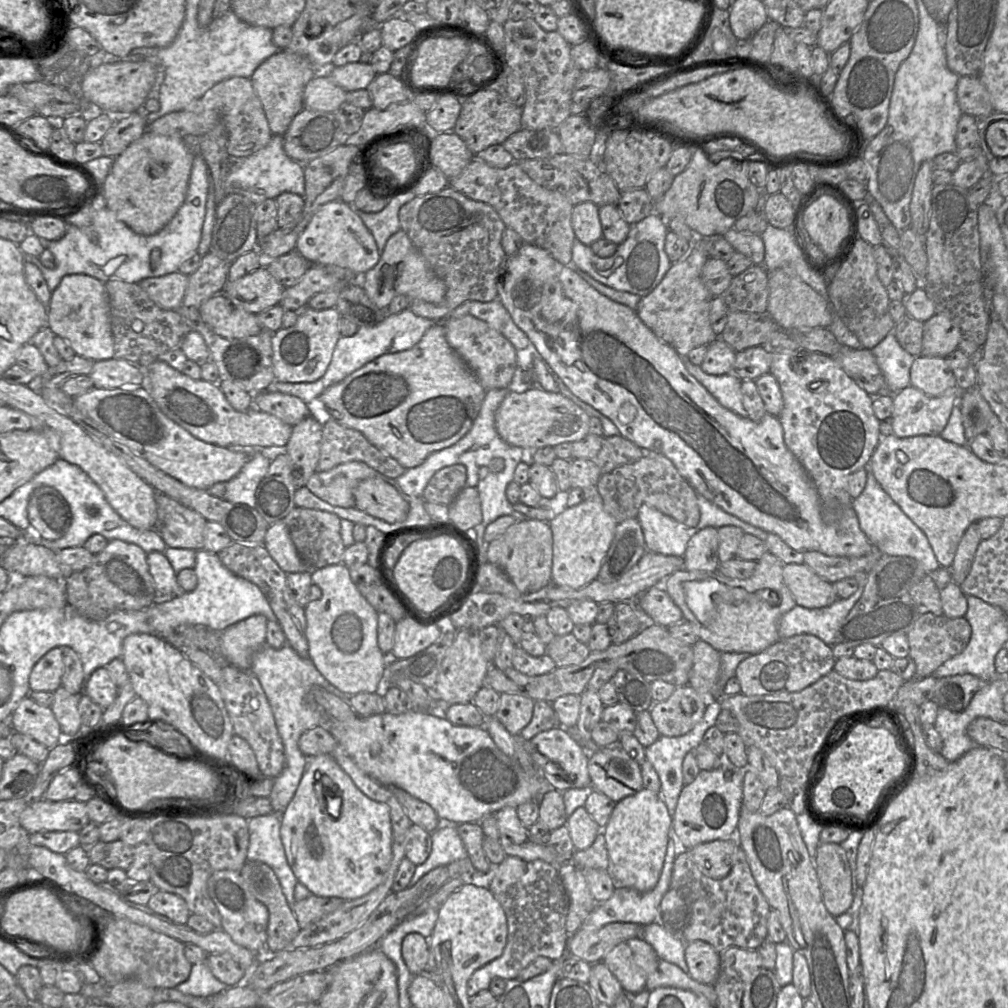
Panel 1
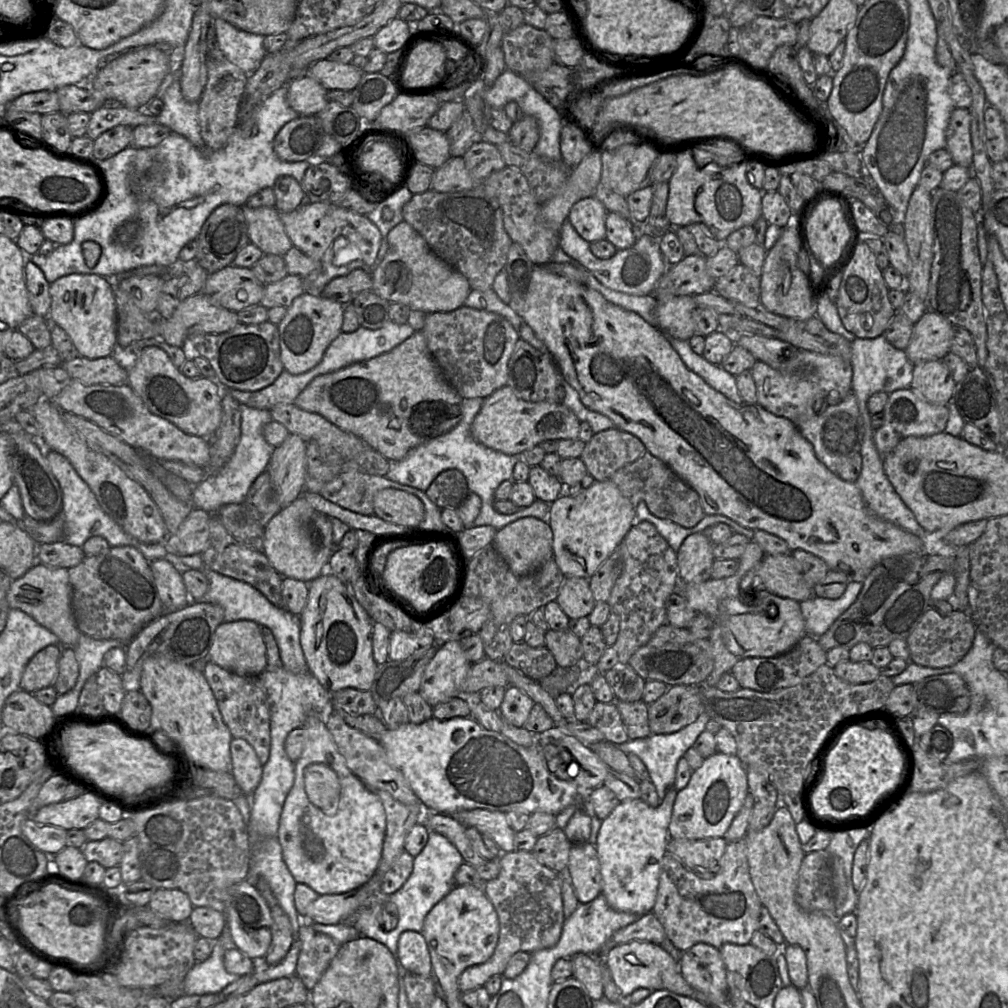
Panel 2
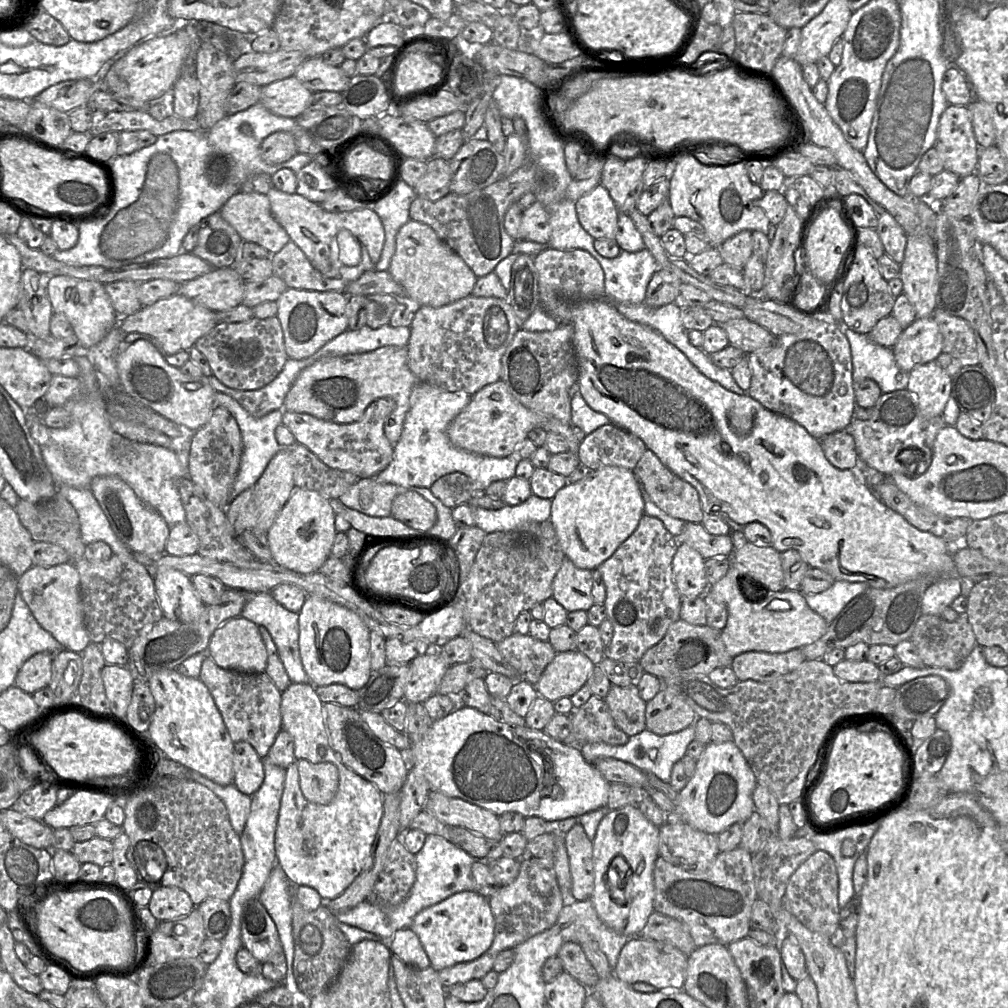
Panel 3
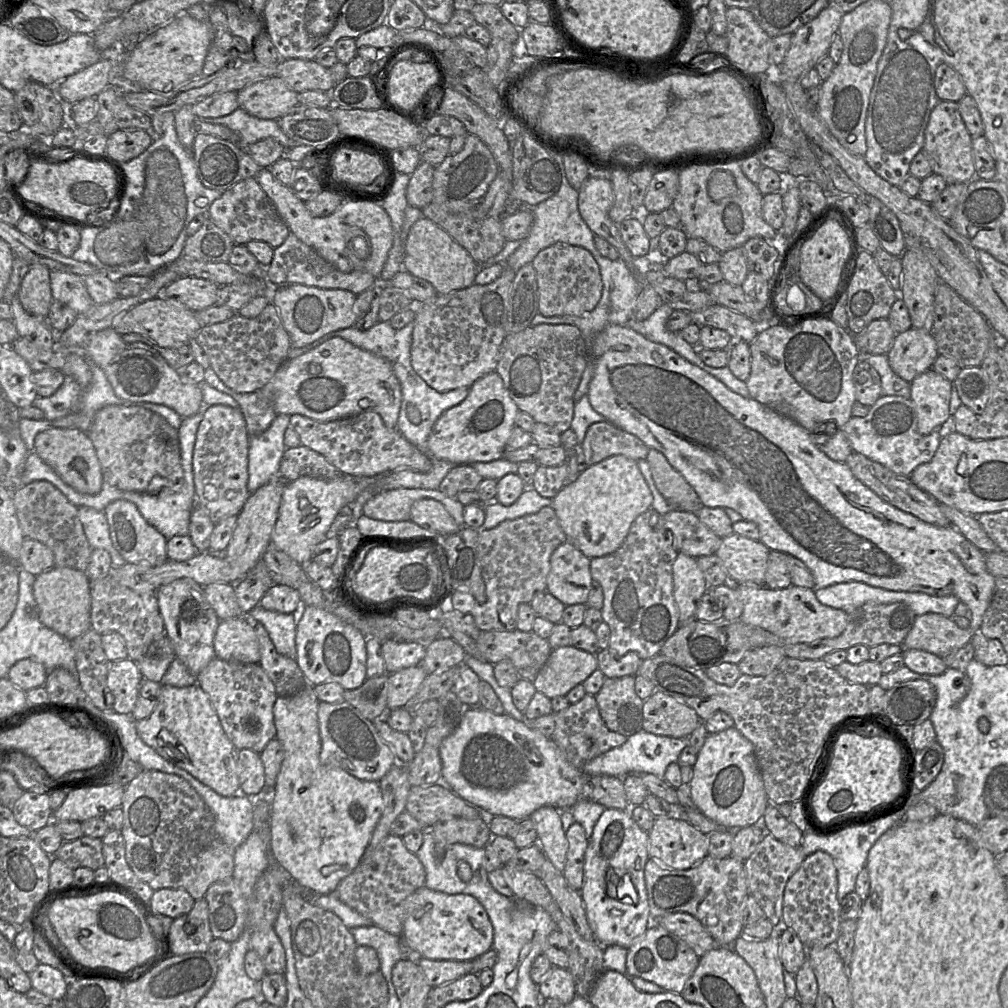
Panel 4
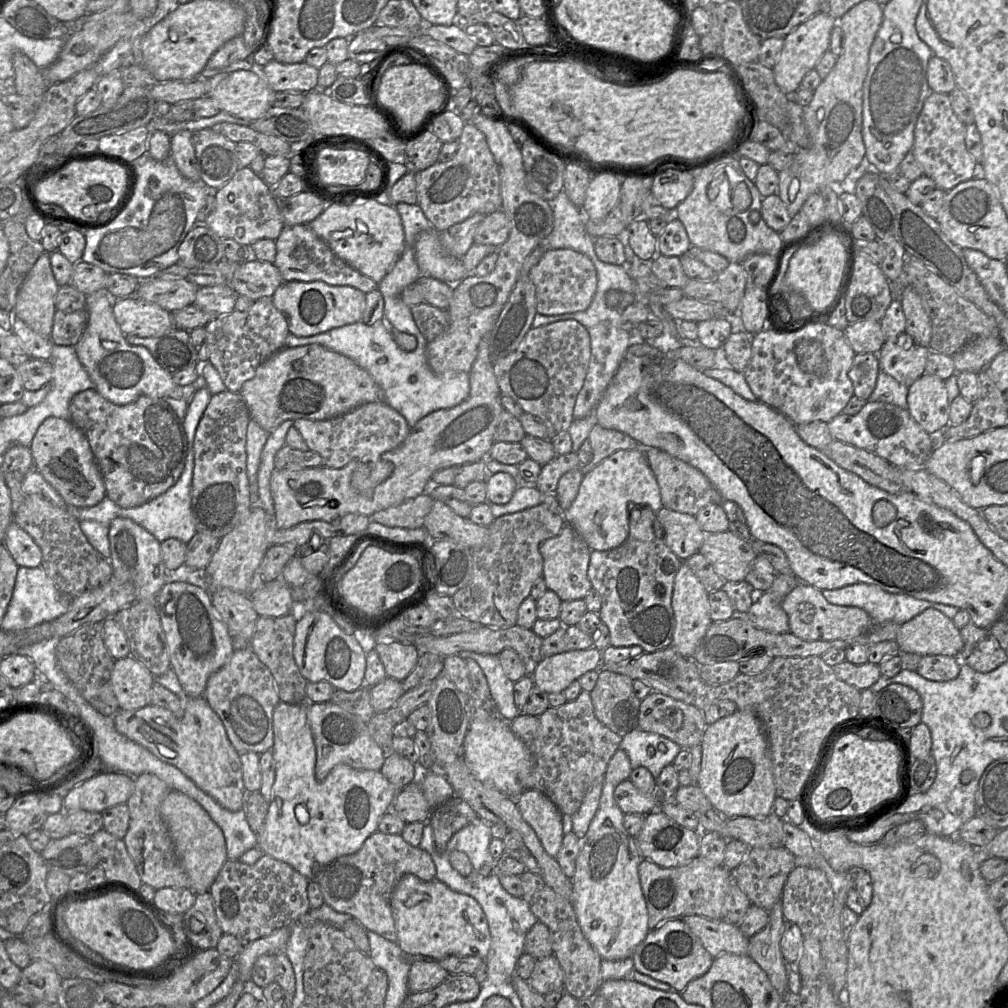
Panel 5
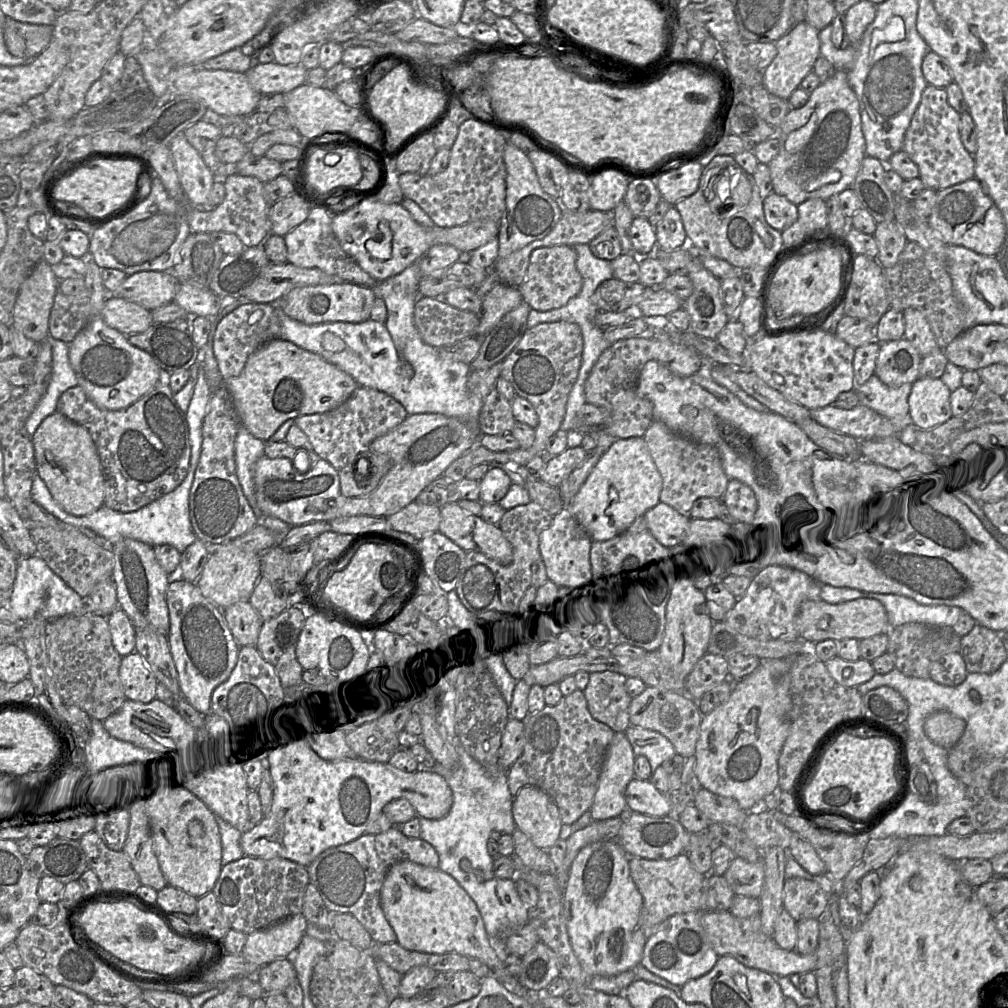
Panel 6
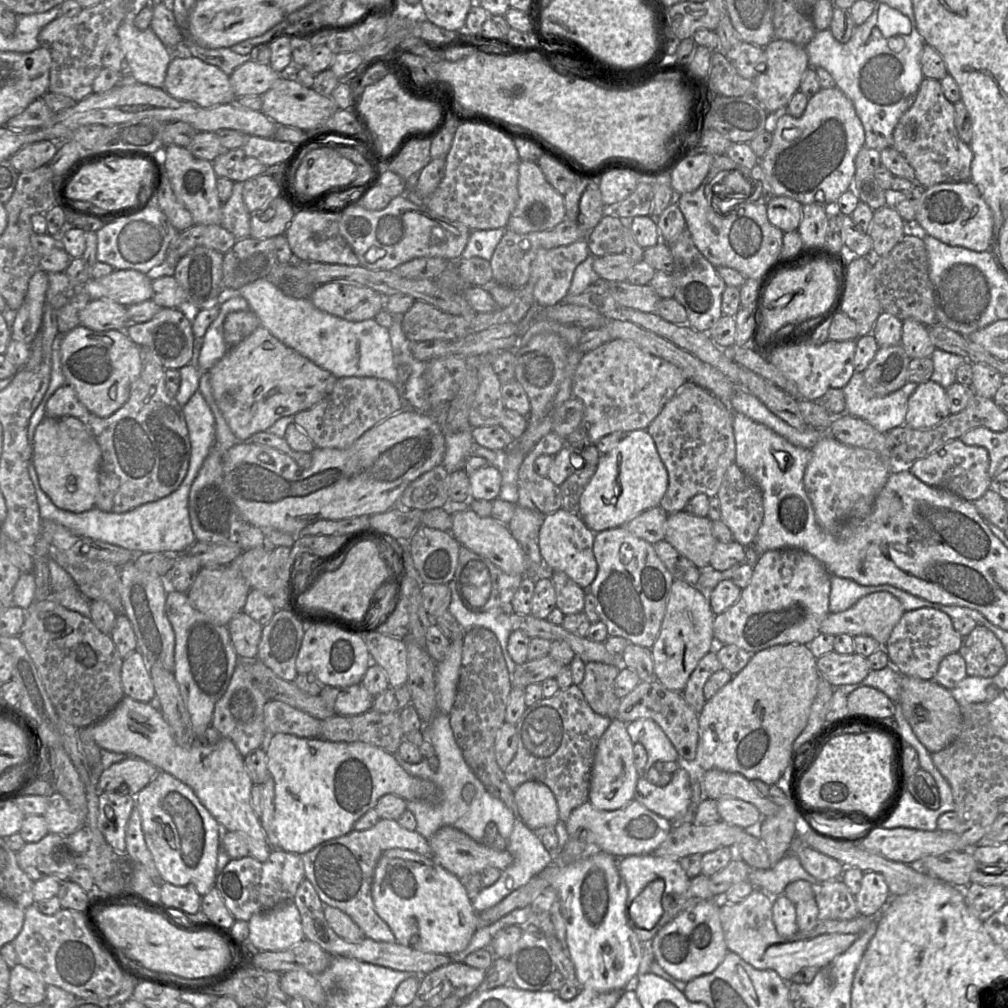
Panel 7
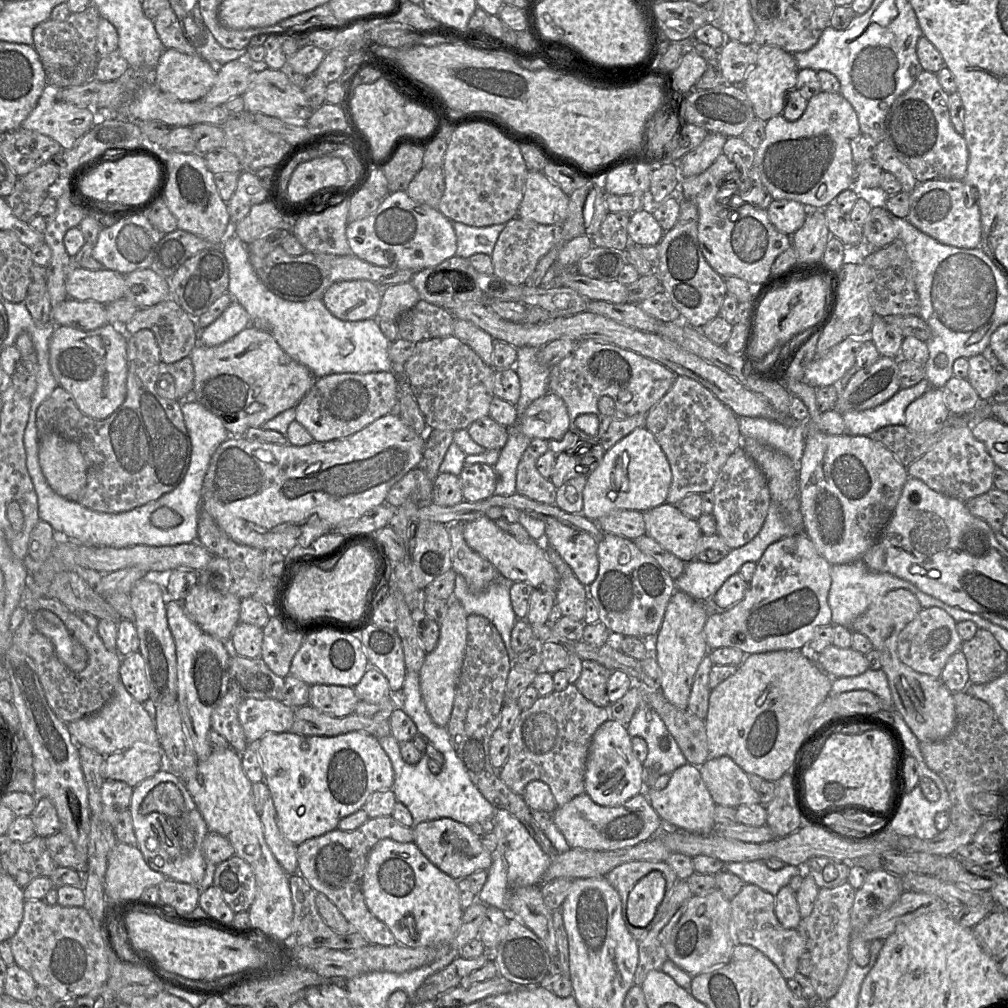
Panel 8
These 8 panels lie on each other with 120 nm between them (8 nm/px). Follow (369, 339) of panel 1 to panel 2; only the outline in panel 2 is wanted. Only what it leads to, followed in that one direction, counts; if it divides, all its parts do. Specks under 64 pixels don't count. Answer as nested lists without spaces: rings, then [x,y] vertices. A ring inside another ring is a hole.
[[[392,320],[387,322],[385,326],[376,330],[359,326],[359,328],[354,332],[341,332],[328,346],[321,361],[312,368],[321,372],[314,375],[307,381],[312,381],[319,375],[332,373],[353,363],[365,361],[386,353],[411,337],[415,332],[415,329],[409,323],[397,324]]]

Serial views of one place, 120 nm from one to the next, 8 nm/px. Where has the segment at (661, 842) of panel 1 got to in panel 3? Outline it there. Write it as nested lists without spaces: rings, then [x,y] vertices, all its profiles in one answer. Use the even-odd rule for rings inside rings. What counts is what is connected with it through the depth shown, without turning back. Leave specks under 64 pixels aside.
[[[631,804],[619,809],[606,811],[600,821],[593,843],[594,889],[589,898],[599,919],[611,930],[629,938],[638,937],[650,914],[654,911],[655,888],[653,869],[659,856],[659,827],[652,824],[639,810],[638,805]],[[615,857],[622,857],[629,865],[632,874],[625,879],[624,905],[616,904],[610,896],[606,875]]]

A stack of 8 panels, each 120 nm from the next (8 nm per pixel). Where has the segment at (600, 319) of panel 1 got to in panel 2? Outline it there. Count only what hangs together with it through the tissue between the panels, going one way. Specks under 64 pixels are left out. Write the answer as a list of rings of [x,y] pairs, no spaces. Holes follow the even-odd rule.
[[[534,265],[531,279],[525,292],[512,292],[508,304],[531,327],[536,337],[543,341],[549,354],[558,366],[563,379],[579,394],[581,402],[590,410],[605,415],[619,430],[636,436],[644,444],[646,451],[663,461],[677,476],[692,487],[699,495],[706,515],[724,515],[741,526],[753,530],[763,530],[783,539],[791,551],[801,549],[822,560],[830,569],[845,573],[850,580],[862,582],[871,570],[883,559],[906,553],[922,553],[925,545],[921,538],[905,529],[878,518],[870,512],[861,490],[855,482],[842,480],[821,463],[811,443],[806,440],[796,425],[789,419],[775,416],[756,404],[737,404],[709,386],[700,376],[689,370],[678,353],[671,346],[666,335],[646,322],[638,314],[607,301],[598,291],[568,278],[549,272],[545,266]]]

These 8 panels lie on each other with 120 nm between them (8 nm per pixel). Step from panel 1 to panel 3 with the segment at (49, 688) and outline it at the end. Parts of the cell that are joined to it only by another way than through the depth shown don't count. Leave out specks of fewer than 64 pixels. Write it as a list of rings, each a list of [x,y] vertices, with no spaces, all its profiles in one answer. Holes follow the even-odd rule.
[[[41,652],[30,657],[18,671],[15,686],[31,695],[49,687],[52,679],[53,655]]]

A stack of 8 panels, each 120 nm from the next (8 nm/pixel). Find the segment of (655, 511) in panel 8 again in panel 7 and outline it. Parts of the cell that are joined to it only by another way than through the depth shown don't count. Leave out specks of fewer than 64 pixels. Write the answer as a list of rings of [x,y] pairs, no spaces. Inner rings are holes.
[[[684,510],[668,514],[664,540],[700,570],[710,567],[710,558],[718,542],[707,516],[694,516]]]

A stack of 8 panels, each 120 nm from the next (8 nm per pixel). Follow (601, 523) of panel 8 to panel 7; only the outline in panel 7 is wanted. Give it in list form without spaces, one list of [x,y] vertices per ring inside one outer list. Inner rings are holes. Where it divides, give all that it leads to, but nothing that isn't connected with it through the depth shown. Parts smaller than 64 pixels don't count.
[[[657,506],[632,518],[624,526],[638,538],[654,544],[665,538],[667,516],[668,514]]]

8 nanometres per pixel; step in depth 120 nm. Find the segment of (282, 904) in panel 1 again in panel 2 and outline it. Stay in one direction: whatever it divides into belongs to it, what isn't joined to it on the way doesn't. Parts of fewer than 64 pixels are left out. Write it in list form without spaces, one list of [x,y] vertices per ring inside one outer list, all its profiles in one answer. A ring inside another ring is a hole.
[[[258,879],[256,888],[268,905],[273,919],[272,940],[264,961],[267,965],[276,965],[286,956],[295,939],[293,928],[269,884]]]

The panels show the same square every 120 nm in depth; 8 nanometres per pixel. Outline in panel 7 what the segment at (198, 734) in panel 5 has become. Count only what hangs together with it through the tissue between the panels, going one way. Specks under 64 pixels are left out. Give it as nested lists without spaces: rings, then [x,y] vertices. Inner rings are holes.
[[[124,696],[106,717],[86,728],[100,749],[141,758],[188,785],[224,830],[246,837],[249,856],[259,862],[268,859],[273,848],[251,805],[254,784],[244,765],[244,757],[230,739],[222,737],[211,746],[195,743],[183,748],[175,742],[160,710],[128,696]]]

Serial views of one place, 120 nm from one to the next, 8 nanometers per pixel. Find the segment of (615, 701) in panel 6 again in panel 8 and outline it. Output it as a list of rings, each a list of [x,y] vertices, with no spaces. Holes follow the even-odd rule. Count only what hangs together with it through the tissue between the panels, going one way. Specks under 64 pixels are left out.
[[[593,660],[582,661],[582,671],[574,683],[579,692],[598,707],[608,708],[607,683],[612,671]]]

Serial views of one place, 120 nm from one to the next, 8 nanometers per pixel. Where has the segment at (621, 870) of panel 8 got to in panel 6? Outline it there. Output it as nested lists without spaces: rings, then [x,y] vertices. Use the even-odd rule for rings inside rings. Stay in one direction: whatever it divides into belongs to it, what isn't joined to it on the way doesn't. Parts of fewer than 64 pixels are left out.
[[[687,853],[665,860],[630,857],[629,869],[631,878],[643,898],[640,925],[646,938],[652,935],[658,925],[675,914],[704,912],[706,875],[692,867]]]

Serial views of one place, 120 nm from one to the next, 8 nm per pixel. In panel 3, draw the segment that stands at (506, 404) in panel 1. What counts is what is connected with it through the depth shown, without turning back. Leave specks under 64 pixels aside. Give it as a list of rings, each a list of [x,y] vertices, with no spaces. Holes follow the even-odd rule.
[[[502,380],[484,386],[476,392],[469,404],[451,421],[447,429],[447,435],[451,443],[462,450],[496,458],[515,456],[516,448],[528,438],[528,433],[534,428],[541,428],[546,432],[553,432],[561,435],[569,444],[569,451],[578,455],[579,440],[571,429],[571,423],[563,423],[553,417],[543,416],[524,407],[508,390]]]

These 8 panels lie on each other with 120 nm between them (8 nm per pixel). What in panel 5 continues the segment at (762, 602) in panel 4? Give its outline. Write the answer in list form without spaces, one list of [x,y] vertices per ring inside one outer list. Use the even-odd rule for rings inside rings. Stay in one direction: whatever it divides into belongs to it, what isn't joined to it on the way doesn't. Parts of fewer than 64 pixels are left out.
[[[802,581],[785,596],[781,607],[788,617],[789,632],[805,641],[849,639],[863,633],[873,623],[865,610],[831,604],[819,589]]]

